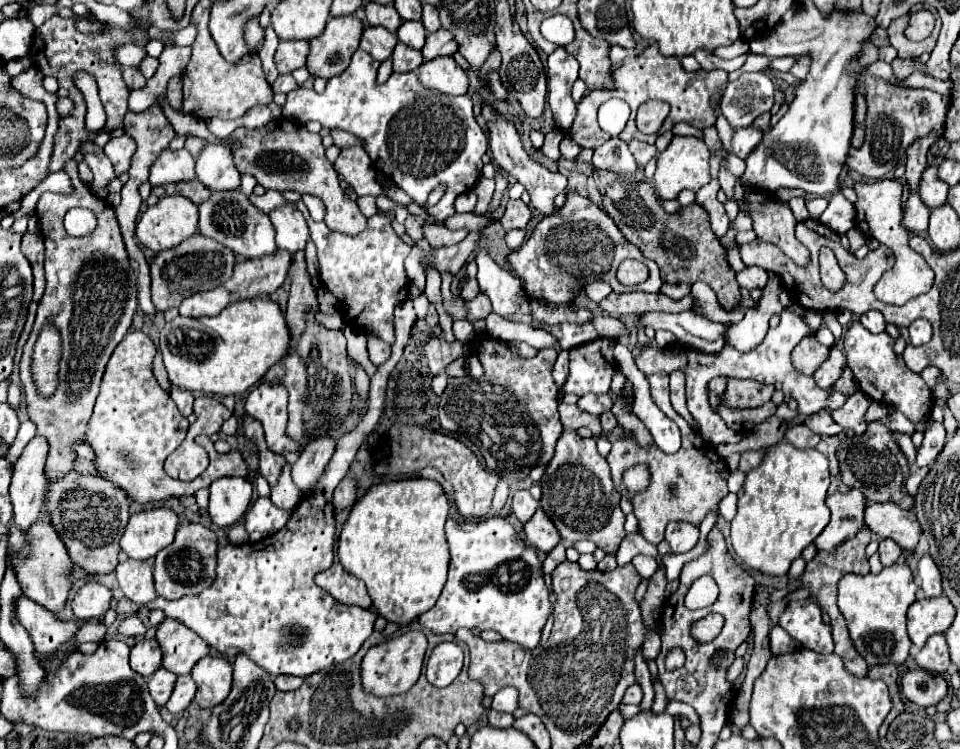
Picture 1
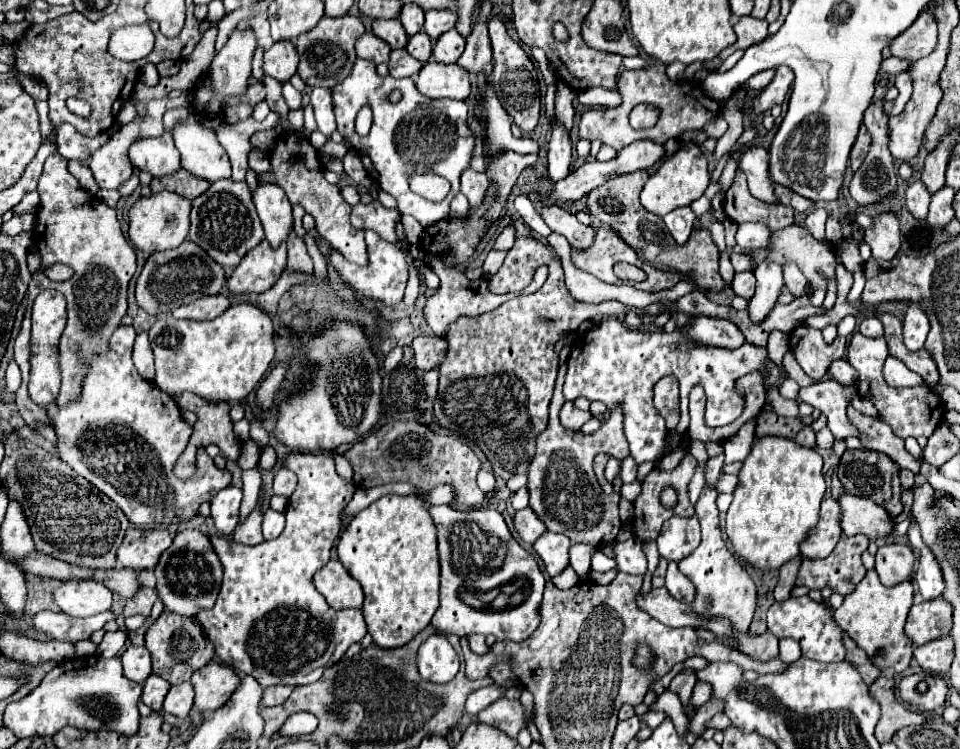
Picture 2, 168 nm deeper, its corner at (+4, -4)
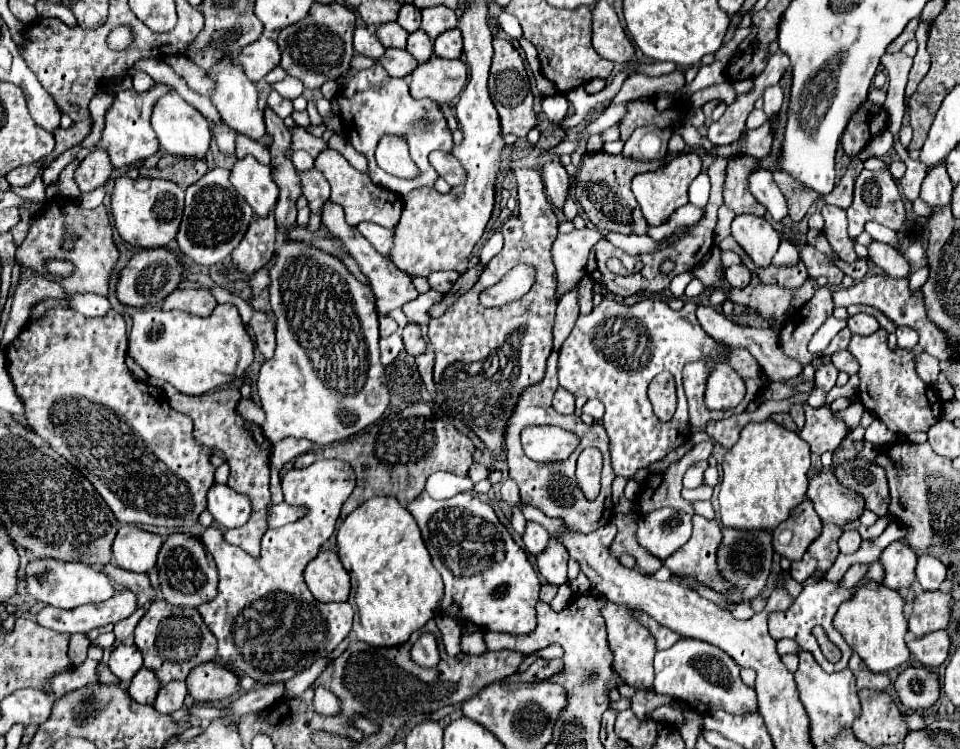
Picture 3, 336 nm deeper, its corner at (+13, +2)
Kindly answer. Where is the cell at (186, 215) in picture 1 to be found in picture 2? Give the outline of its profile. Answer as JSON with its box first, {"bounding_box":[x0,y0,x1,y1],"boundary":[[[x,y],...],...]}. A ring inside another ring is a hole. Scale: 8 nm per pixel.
{"bounding_box":[128,192,190,254],"boundary":[[[158,192],[152,194],[150,198],[140,198],[132,210],[130,210],[130,230],[128,230],[128,238],[130,242],[148,254],[160,252],[160,250],[170,250],[180,246],[186,236],[188,236],[188,228],[190,228],[190,200],[174,194],[174,192]]]}

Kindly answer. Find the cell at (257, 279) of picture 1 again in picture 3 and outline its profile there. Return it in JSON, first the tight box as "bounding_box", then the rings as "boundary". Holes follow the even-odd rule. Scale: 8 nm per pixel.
{"bounding_box":[231,212,277,274],"boundary":[[[273,212],[265,218],[255,218],[249,224],[249,230],[245,232],[239,246],[231,252],[233,264],[245,274],[257,272],[273,258],[275,242],[277,242],[277,224]]]}

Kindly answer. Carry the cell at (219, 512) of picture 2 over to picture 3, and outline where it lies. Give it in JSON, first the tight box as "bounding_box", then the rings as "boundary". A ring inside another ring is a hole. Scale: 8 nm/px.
{"bounding_box":[207,484,251,528],"boundary":[[[213,484],[207,494],[207,510],[225,528],[243,526],[251,516],[251,500],[245,494],[235,492],[227,484]]]}

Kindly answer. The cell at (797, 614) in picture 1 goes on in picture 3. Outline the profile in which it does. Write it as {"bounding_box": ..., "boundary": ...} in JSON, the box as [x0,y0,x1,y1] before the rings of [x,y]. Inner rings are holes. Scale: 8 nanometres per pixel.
{"bounding_box":[769,562,885,672],"boundary":[[[873,562],[871,566],[869,566],[869,570],[867,570],[867,574],[861,578],[861,582],[859,584],[855,584],[855,586],[851,586],[851,588],[843,588],[841,584],[833,584],[833,582],[827,582],[827,580],[821,580],[821,582],[807,582],[805,586],[803,586],[803,592],[797,596],[797,600],[793,602],[793,606],[789,608],[789,610],[785,610],[785,612],[773,612],[771,616],[769,616],[769,634],[771,634],[771,638],[773,640],[781,640],[781,638],[791,638],[791,640],[795,640],[803,650],[807,650],[807,652],[811,652],[813,656],[815,656],[815,660],[817,660],[817,664],[825,670],[825,672],[839,672],[839,670],[843,670],[843,668],[847,668],[847,662],[849,662],[849,658],[851,658],[851,648],[849,648],[849,644],[843,640],[843,636],[839,636],[835,630],[833,630],[833,616],[835,616],[835,612],[837,612],[837,608],[841,606],[841,602],[847,602],[847,600],[851,600],[851,596],[855,594],[855,590],[861,586],[861,584],[865,584],[865,582],[875,582],[875,584],[883,584],[883,578],[885,578],[885,572],[883,572],[885,568],[883,568],[883,564],[881,562]],[[813,626],[821,626],[823,630],[825,630],[825,634],[827,634],[827,638],[841,650],[841,654],[843,654],[843,658],[837,662],[837,664],[831,664],[823,654],[821,654],[821,650],[819,650],[819,644],[817,644],[817,640],[815,640],[815,636],[811,634],[811,628]]]}

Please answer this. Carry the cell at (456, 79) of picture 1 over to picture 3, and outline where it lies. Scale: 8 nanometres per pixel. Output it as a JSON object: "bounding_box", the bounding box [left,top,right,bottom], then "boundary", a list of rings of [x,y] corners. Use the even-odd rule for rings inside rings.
{"bounding_box":[411,56,467,102],"boundary":[[[433,56],[431,60],[419,64],[411,78],[411,96],[415,100],[435,100],[435,102],[451,102],[459,96],[467,82],[467,66],[463,60],[447,60]]]}

